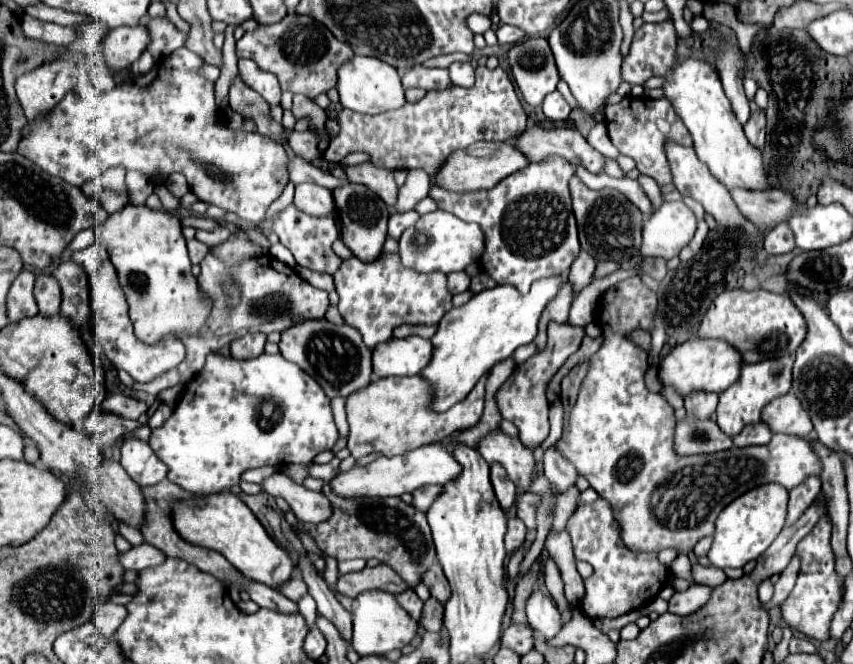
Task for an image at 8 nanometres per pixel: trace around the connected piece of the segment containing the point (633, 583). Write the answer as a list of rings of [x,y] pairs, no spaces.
[[[599,497],[591,505],[579,505],[567,521],[567,529],[573,539],[575,559],[587,561],[593,567],[593,575],[587,579],[587,593],[579,603],[587,617],[619,617],[645,607],[669,581],[669,569],[659,563],[657,553],[635,553],[625,547],[621,539],[621,525],[605,499]]]

